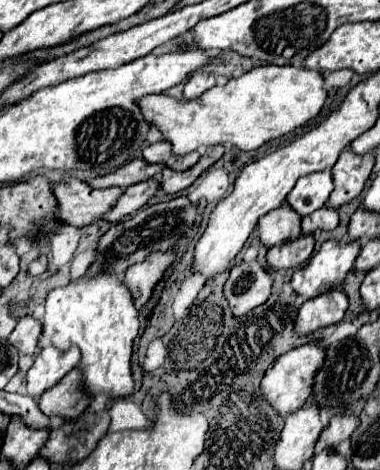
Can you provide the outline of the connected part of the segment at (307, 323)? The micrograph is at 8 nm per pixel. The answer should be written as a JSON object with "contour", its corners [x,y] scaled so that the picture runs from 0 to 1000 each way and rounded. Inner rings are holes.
{"contour":[[[876,613],[855,626],[839,626],[839,630],[808,638],[792,651],[787,672],[776,681],[782,711],[803,715],[803,711],[818,711],[839,698],[897,685],[903,672],[908,672],[913,651],[918,651],[918,643],[913,643],[913,630],[908,630],[903,613]]]}

